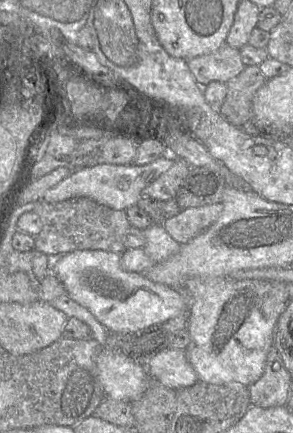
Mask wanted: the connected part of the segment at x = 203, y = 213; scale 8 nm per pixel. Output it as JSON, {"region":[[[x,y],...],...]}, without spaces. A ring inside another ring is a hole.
{"region":[[[223,203],[191,207],[162,222],[167,233],[179,244],[184,245],[205,231],[221,215]]]}

